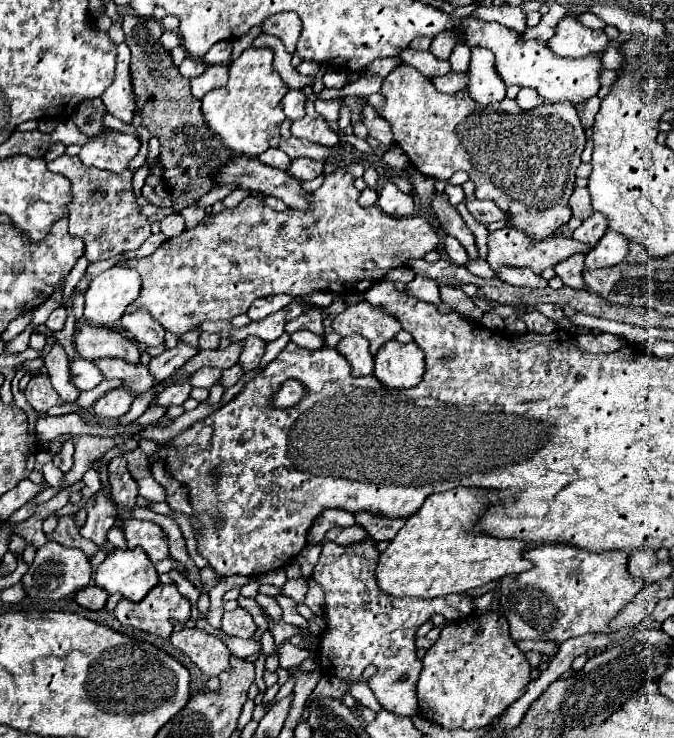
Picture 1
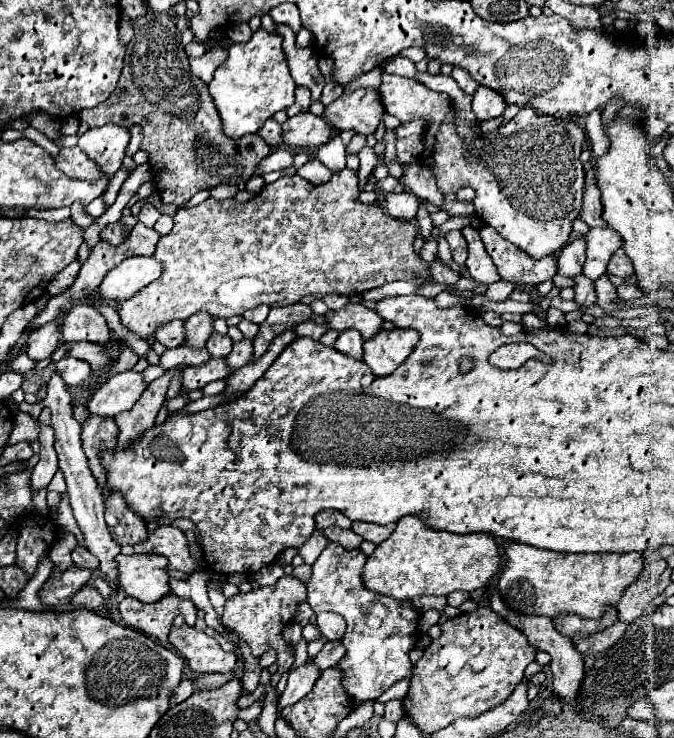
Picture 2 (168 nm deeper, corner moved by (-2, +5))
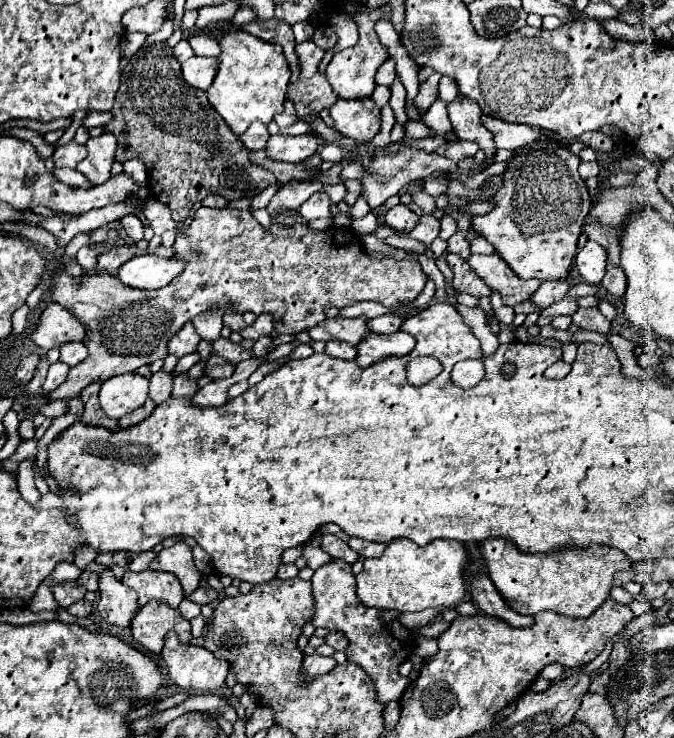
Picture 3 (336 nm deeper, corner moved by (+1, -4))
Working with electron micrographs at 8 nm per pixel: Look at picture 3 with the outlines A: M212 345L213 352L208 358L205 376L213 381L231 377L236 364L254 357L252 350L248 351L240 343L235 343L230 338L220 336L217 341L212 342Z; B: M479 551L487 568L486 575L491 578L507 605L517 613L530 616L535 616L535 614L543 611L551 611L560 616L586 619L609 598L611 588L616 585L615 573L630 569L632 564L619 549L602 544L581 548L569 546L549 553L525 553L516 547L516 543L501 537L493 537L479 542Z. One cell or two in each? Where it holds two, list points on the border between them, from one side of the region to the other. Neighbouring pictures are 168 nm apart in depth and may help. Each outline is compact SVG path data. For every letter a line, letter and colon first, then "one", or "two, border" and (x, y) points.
A: two, border (212, 354), (219, 354), (229, 361), (236, 363)
B: one

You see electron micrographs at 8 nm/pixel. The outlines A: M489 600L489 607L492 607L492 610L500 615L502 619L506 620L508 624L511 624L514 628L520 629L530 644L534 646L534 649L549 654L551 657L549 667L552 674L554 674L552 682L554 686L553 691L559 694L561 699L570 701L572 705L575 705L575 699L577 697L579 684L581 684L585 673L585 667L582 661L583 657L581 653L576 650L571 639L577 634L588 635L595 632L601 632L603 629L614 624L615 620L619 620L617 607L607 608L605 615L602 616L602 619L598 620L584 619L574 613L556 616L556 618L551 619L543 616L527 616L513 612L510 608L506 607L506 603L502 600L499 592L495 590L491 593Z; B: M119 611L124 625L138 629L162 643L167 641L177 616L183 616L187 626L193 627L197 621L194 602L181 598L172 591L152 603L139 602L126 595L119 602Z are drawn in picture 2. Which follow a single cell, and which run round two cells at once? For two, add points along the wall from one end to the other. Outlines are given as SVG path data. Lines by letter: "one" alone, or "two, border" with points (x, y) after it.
A: two, border (553, 619), (553, 625), (570, 639)
B: one

